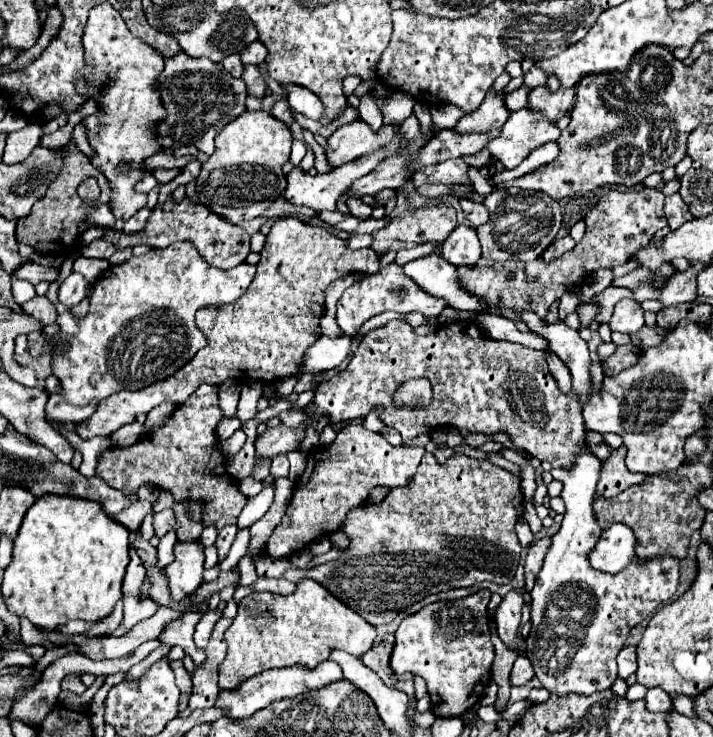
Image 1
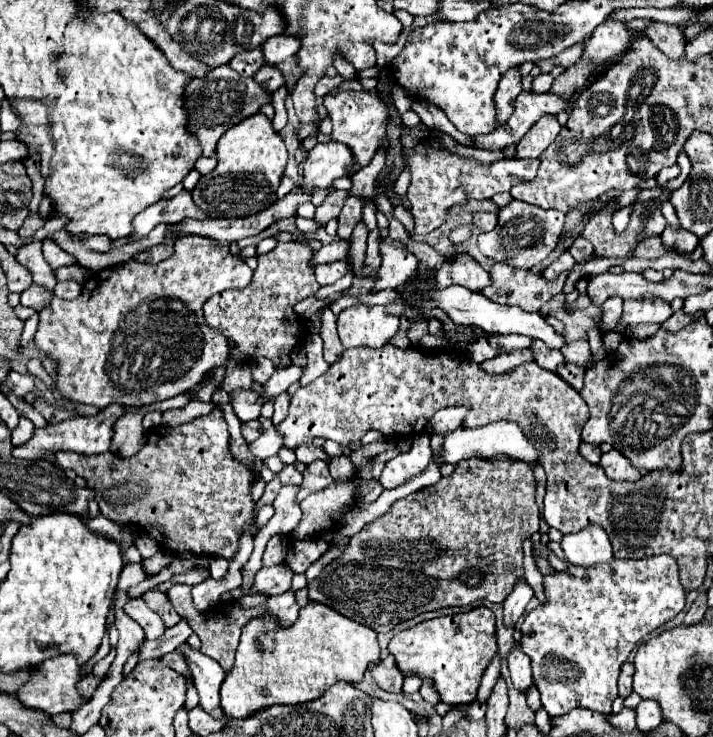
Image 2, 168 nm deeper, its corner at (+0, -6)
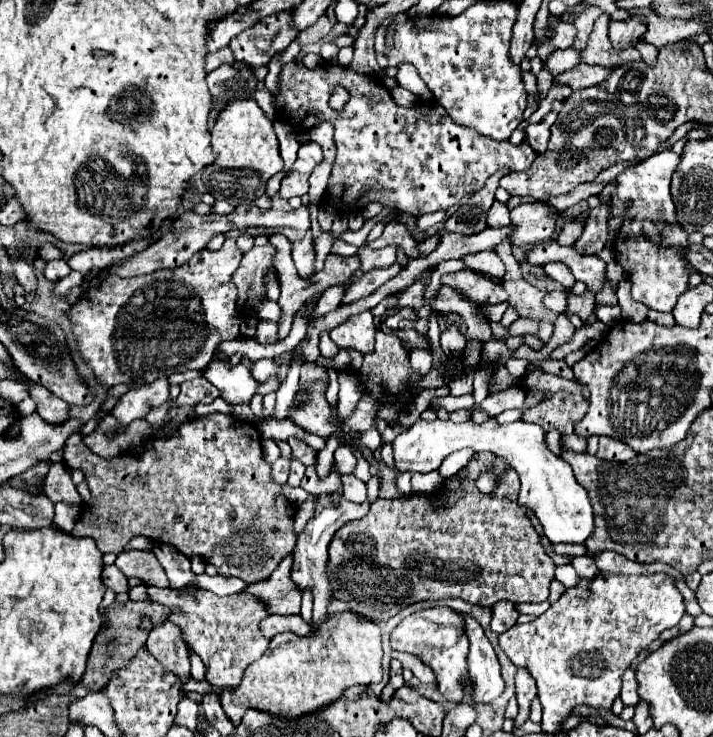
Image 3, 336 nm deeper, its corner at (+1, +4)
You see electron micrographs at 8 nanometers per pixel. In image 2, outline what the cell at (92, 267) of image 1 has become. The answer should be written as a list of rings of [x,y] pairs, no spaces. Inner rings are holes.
[[[45,239],[43,241],[43,255],[47,259],[47,263],[53,267],[53,269],[59,269],[59,267],[67,267],[67,265],[73,265],[77,263],[77,259],[69,253],[65,253],[59,245],[55,245],[53,241]]]

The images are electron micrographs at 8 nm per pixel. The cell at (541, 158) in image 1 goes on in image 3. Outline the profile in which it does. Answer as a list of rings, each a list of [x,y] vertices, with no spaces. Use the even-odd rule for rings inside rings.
[[[290,63],[282,69],[282,83],[280,83],[280,97],[276,99],[278,117],[292,125],[292,115],[300,121],[302,129],[310,129],[322,121],[334,123],[334,141],[336,141],[336,161],[332,167],[332,175],[328,181],[328,191],[324,199],[334,205],[340,213],[360,211],[364,205],[378,201],[384,207],[392,205],[398,211],[406,211],[412,217],[444,211],[456,205],[464,195],[476,193],[482,189],[486,179],[500,169],[508,171],[526,171],[532,167],[538,153],[530,149],[528,143],[512,145],[510,141],[494,141],[492,137],[484,137],[468,127],[454,123],[448,113],[436,103],[416,103],[414,107],[400,107],[394,103],[390,91],[382,85],[380,79],[372,75],[362,75],[352,69],[322,63],[316,69],[298,67]],[[336,85],[342,85],[350,91],[350,101],[342,111],[334,111],[328,107],[330,93]]]

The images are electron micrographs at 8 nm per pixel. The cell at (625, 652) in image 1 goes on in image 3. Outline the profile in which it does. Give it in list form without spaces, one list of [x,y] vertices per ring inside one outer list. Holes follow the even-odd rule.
[[[628,667],[624,677],[622,677],[622,691],[620,691],[620,699],[624,701],[624,705],[636,705],[638,703],[638,691],[636,691],[636,677],[634,677],[634,669]]]

